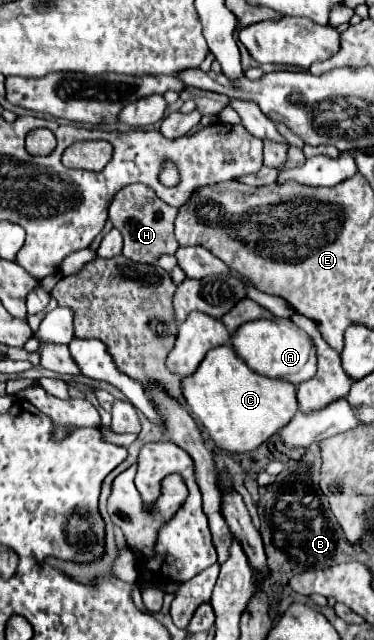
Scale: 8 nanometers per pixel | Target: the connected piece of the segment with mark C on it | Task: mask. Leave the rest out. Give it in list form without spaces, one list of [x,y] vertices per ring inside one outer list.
[[[230,345],[206,353],[196,373],[182,379],[182,393],[188,409],[198,417],[216,447],[226,451],[252,451],[276,435],[296,415],[296,385],[254,373]]]

